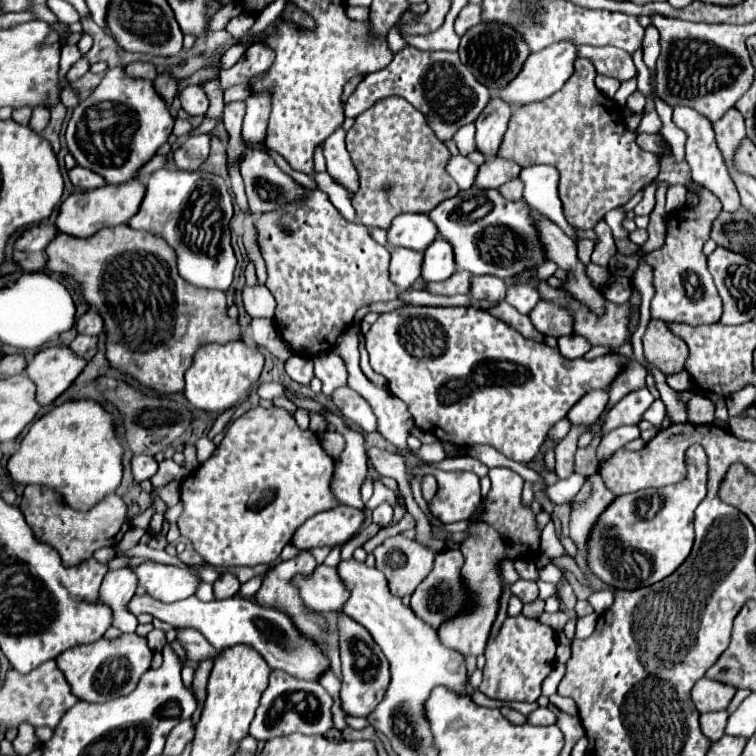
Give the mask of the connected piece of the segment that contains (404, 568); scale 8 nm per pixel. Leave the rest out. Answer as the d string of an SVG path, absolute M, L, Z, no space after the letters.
M404 536L386 538L376 550L376 568L384 572L394 596L410 596L432 570L434 554L430 548Z

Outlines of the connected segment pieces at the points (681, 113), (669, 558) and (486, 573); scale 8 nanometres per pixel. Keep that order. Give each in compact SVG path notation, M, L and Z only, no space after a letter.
M676 106L674 124L686 132L686 162L692 168L692 180L696 180L704 188L708 188L712 194L716 194L720 198L724 210L728 210L728 212L740 210L740 196L738 196L738 190L736 190L734 182L726 170L722 152L716 144L712 122L708 118L704 118L700 112L692 110L690 106Z
M700 446L686 452L686 470L686 478L678 484L622 494L608 504L592 526L586 544L586 562L596 578L612 588L632 590L666 578L684 562L694 542L694 510L706 496L708 464Z
M504 466L492 468L488 476L492 480L492 488L490 488L488 498L482 500L478 514L474 516L476 526L470 528L472 540L466 540L460 546L460 552L466 558L464 576L468 582L468 590L472 590L472 594L476 594L476 606L472 610L468 610L468 614L460 614L460 618L446 622L438 630L440 642L446 648L456 650L464 658L484 654L488 634L490 634L492 622L498 612L498 598L502 592L498 562L502 558L514 560L526 552L536 552L540 546L540 532L536 530L536 518L530 508L522 506L524 480L514 470L504 468Z

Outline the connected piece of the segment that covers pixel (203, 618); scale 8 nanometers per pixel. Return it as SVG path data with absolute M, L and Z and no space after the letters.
M134 596L128 604L132 612L138 616L142 612L152 614L154 618L168 622L174 628L196 628L204 634L204 638L216 648L224 650L236 644L250 644L270 668L284 670L300 680L314 680L318 682L320 676L330 668L330 660L322 652L320 644L308 636L304 636L292 622L292 618L280 610L264 608L252 600L246 598L228 598L228 600L214 600L214 602L202 602L196 596L184 598L180 602L164 604L160 600L146 596Z

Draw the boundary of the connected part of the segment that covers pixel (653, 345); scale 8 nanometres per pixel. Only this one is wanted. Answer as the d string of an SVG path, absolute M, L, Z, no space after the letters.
M650 320L642 342L646 360L658 366L664 376L672 376L686 370L684 364L688 360L688 346L680 336L672 334L668 322Z

